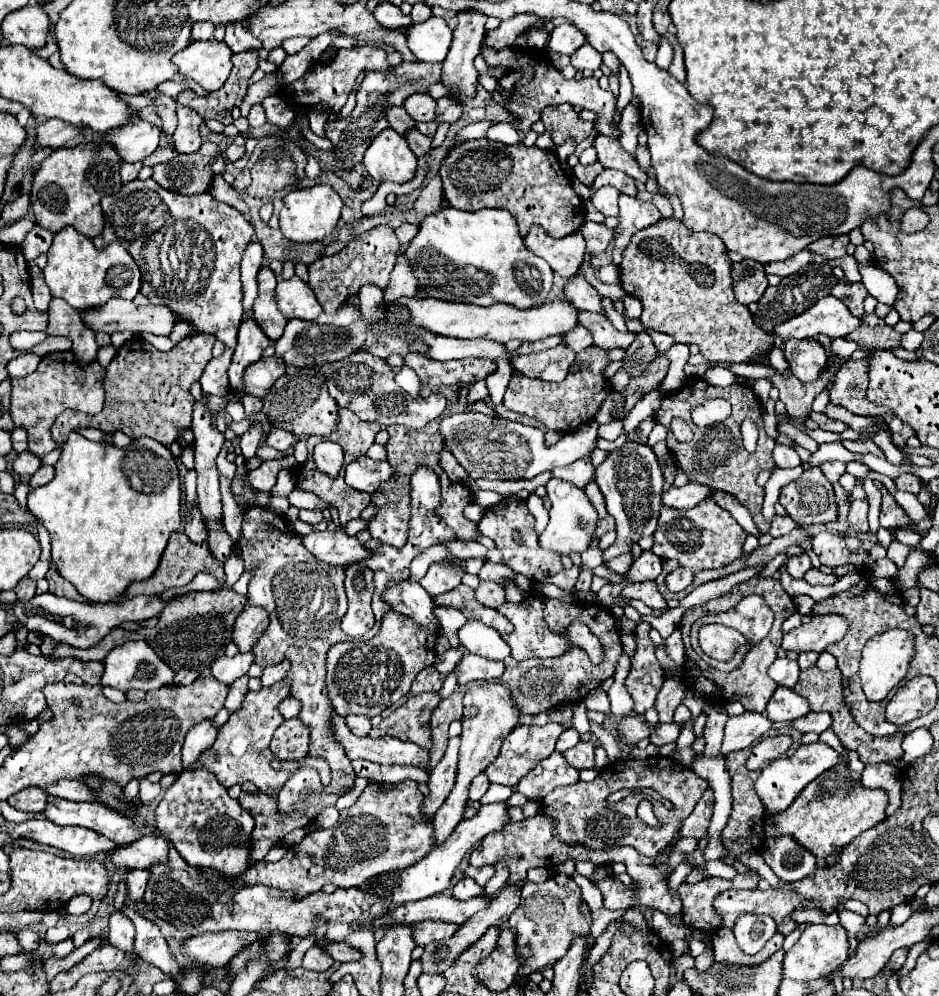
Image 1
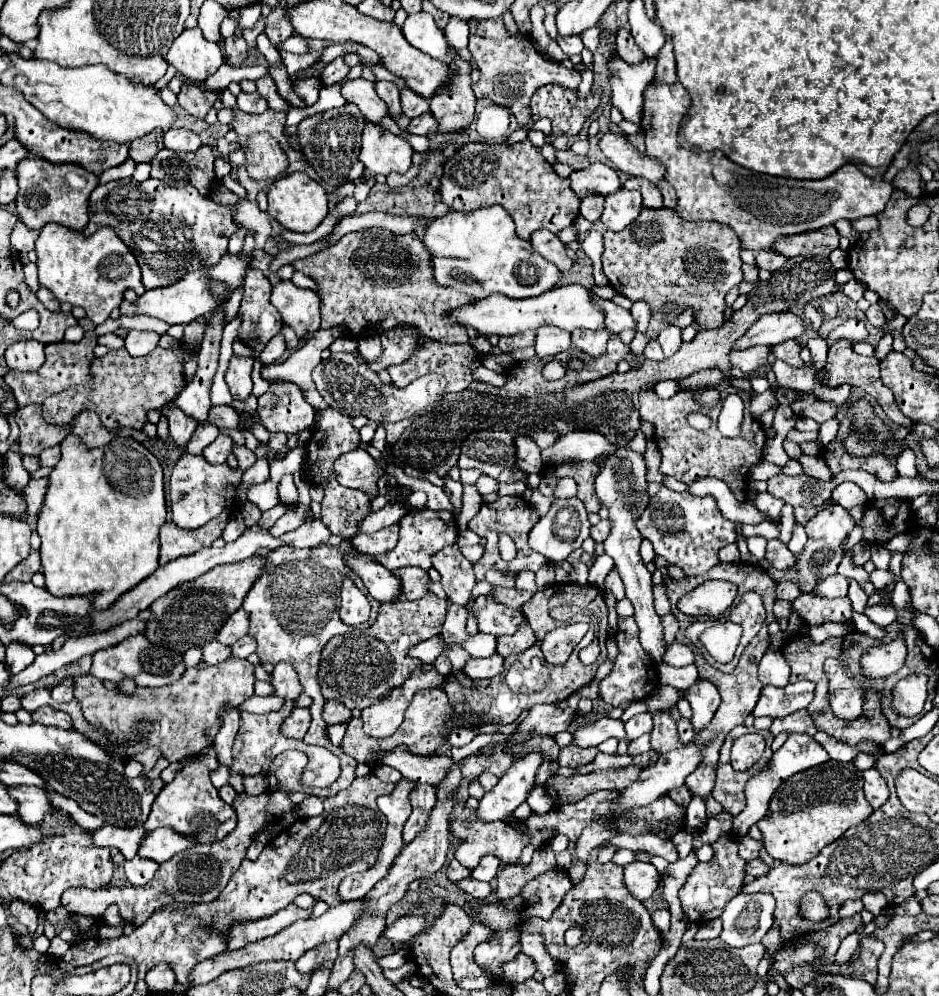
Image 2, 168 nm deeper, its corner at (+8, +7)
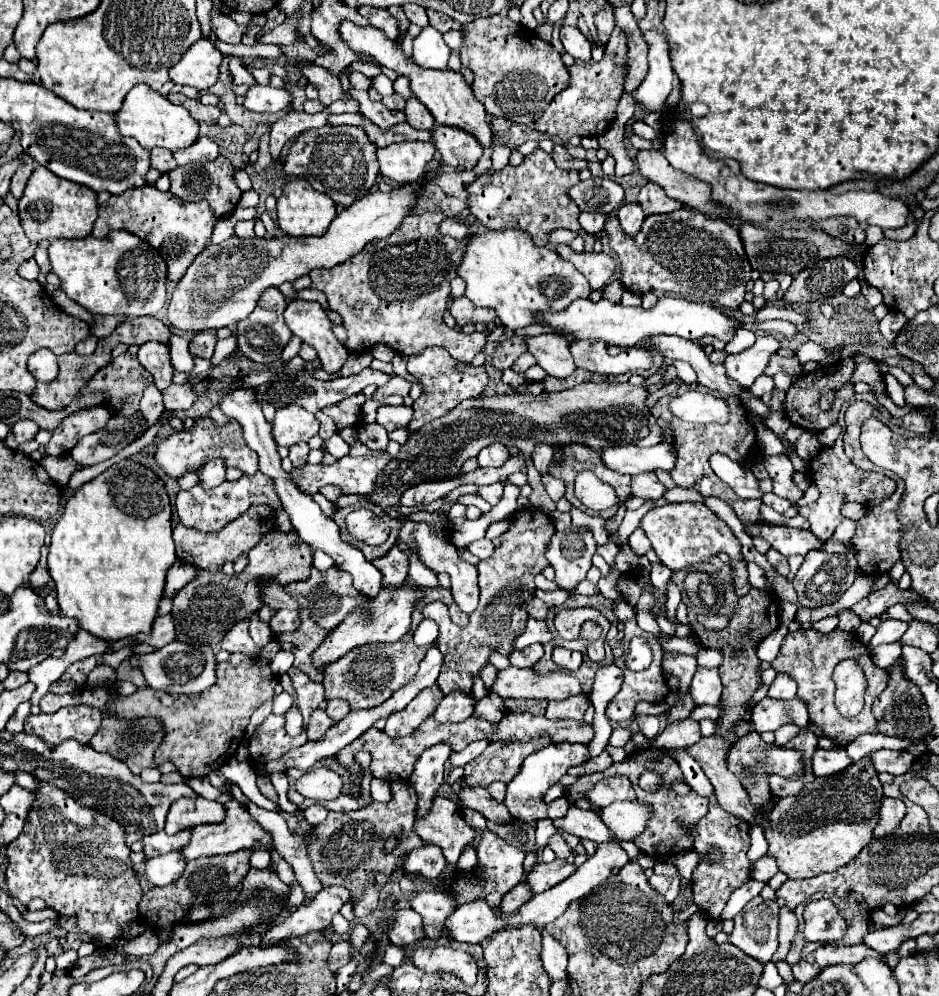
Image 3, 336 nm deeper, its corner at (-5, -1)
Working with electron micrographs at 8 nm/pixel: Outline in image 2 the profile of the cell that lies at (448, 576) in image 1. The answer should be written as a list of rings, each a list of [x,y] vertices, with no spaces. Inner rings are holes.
[[[407,566],[395,570],[395,574],[403,582],[403,600],[417,600],[429,592],[429,574],[427,570],[419,570],[419,566]]]

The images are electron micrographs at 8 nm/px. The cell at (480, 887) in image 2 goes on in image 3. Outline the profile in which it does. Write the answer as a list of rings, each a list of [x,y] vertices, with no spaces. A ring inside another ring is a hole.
[[[520,882],[514,890],[510,890],[504,898],[502,898],[502,904],[500,904],[500,908],[504,910],[504,912],[516,912],[526,900],[530,900],[534,894],[532,894],[532,890],[528,888],[528,882]]]

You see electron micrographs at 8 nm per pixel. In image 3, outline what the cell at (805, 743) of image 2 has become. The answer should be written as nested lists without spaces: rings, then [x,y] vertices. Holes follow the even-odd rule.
[[[816,750],[812,758],[812,770],[816,776],[832,776],[848,768],[852,758],[844,750]]]

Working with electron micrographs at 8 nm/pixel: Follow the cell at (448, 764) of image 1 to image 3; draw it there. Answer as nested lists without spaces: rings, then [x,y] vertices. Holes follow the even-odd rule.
[[[426,844],[424,848],[412,850],[406,856],[406,864],[404,864],[404,872],[422,872],[426,878],[436,878],[436,874],[440,874],[440,870],[444,870],[446,866],[446,858],[442,854],[440,848]]]

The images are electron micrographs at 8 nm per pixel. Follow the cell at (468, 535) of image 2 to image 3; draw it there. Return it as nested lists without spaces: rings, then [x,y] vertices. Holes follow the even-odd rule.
[[[500,521],[500,522],[494,522],[486,531],[485,537],[489,540],[493,540],[495,538],[498,538],[500,535],[502,535],[504,532],[506,532],[510,527],[509,521]]]

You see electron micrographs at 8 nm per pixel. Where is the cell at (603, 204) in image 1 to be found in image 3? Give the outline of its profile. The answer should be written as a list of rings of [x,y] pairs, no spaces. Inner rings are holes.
[[[582,212],[578,216],[580,222],[580,230],[588,232],[588,234],[600,234],[604,228],[604,214],[592,214],[592,212]]]

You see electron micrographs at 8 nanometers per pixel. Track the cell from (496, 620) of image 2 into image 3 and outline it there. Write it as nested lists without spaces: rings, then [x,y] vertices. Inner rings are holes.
[[[528,618],[528,624],[526,624],[526,630],[516,638],[514,642],[514,648],[526,648],[526,646],[532,646],[536,642],[540,644],[546,644],[552,640],[552,634],[546,626],[546,622],[542,620],[534,620],[534,618]]]

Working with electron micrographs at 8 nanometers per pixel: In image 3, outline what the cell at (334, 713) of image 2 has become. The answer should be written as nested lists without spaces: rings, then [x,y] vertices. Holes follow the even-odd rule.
[[[336,698],[336,700],[328,700],[326,712],[328,712],[328,716],[330,716],[334,722],[338,722],[338,720],[342,720],[342,718],[350,712],[350,706],[348,706],[346,700]]]

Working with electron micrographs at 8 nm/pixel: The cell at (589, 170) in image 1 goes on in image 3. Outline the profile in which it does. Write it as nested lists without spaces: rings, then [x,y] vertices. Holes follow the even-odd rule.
[[[556,144],[556,146],[554,146],[554,150],[552,150],[552,158],[554,158],[554,162],[556,162],[556,166],[558,166],[558,168],[582,170],[582,168],[586,168],[586,166],[588,166],[588,164],[586,164],[586,160],[572,158],[572,156],[568,154],[568,150],[566,150],[564,146],[560,146],[560,144]]]

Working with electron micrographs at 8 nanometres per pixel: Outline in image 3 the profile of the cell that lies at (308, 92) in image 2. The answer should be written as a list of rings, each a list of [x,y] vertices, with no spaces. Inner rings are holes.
[[[254,84],[250,86],[244,106],[252,112],[282,112],[288,106],[292,106],[292,96],[282,90],[282,88],[272,88],[272,86],[262,86]]]

